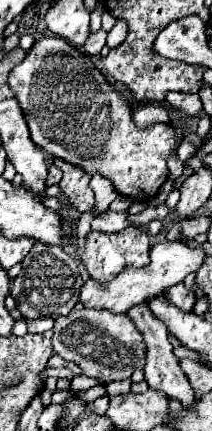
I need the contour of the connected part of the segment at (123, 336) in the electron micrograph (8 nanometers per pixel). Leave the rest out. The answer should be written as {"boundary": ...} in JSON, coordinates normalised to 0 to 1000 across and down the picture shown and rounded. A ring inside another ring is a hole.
{"boundary":[[[335,719],[316,733],[259,738],[250,807],[316,835],[354,840],[401,872],[476,886],[599,882],[618,868],[684,849],[684,794],[646,770],[627,742],[599,729],[542,729],[524,719]]]}

